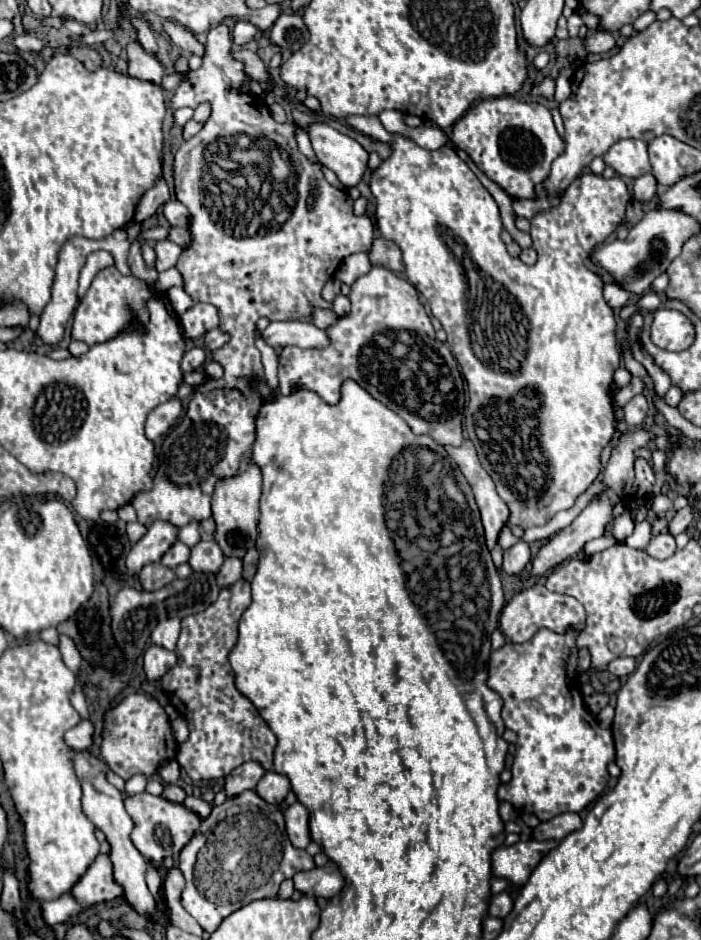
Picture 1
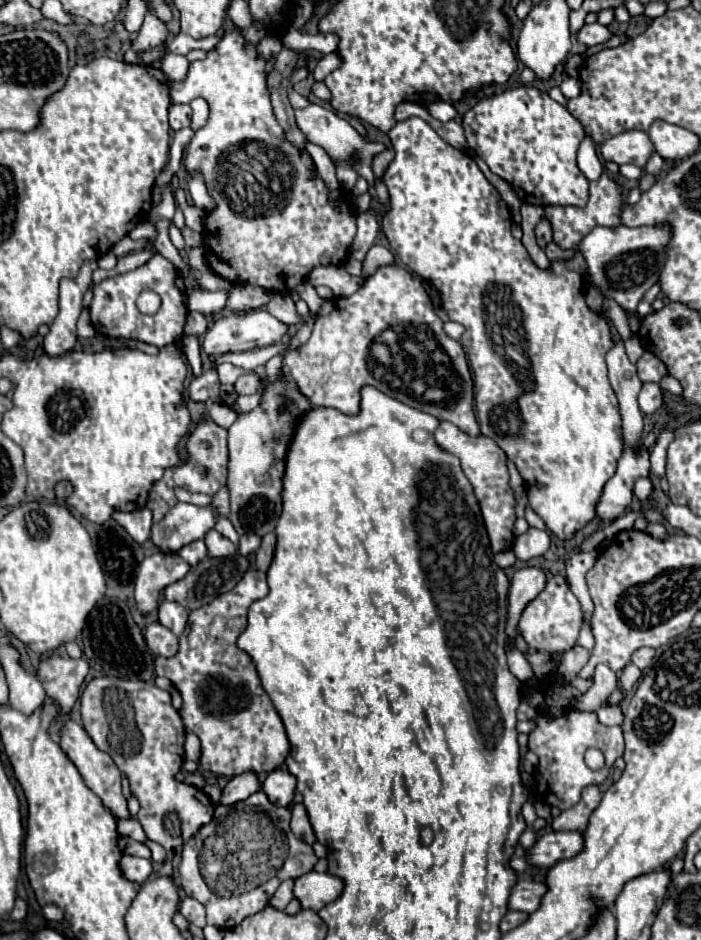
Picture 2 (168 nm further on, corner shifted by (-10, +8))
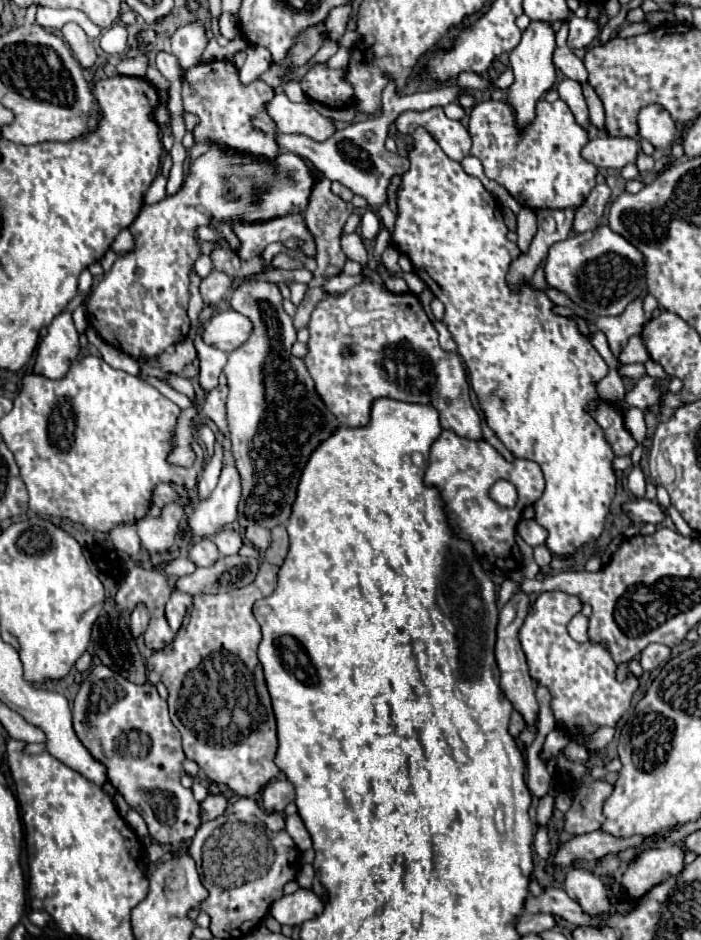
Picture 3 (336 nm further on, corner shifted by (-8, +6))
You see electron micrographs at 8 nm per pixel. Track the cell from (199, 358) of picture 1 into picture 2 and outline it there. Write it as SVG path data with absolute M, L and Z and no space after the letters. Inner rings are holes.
M237 311L221 315L213 327L209 325L207 333L203 335L203 351L209 355L225 355L225 353L243 353L259 347L267 347L273 343L283 341L287 337L287 325L283 325L279 319L275 319L267 311L251 311L245 315L237 315Z

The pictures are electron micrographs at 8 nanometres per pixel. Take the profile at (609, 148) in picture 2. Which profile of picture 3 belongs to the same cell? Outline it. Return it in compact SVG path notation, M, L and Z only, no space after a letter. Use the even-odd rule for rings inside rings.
M599 137L585 145L583 157L599 169L621 169L637 161L641 151L637 137Z

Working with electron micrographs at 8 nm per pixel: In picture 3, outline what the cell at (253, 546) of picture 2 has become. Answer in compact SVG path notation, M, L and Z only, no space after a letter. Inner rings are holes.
M247 527L245 537L249 539L249 543L251 543L253 547L257 547L257 549L261 549L261 551L265 551L265 549L269 547L269 539L271 539L269 531L265 531L263 527Z

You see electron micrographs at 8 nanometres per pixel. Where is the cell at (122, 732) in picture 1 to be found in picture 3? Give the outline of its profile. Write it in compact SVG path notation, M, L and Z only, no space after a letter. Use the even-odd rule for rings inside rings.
M105 665L91 669L73 703L73 727L87 751L107 767L109 783L145 819L149 835L159 845L177 845L199 829L201 807L193 791L179 783L185 759L181 735L171 723L167 701L149 685L135 685Z

